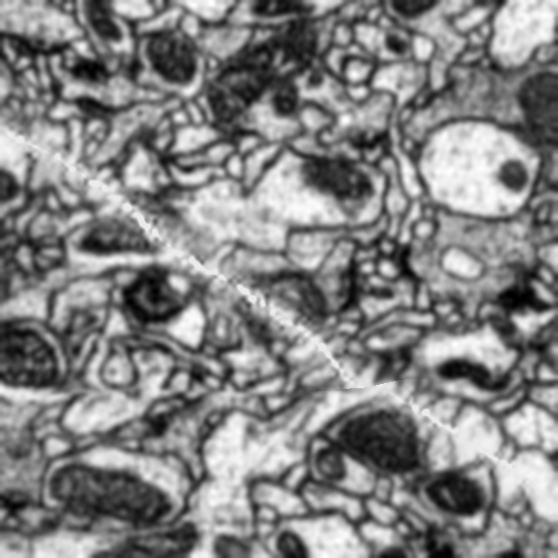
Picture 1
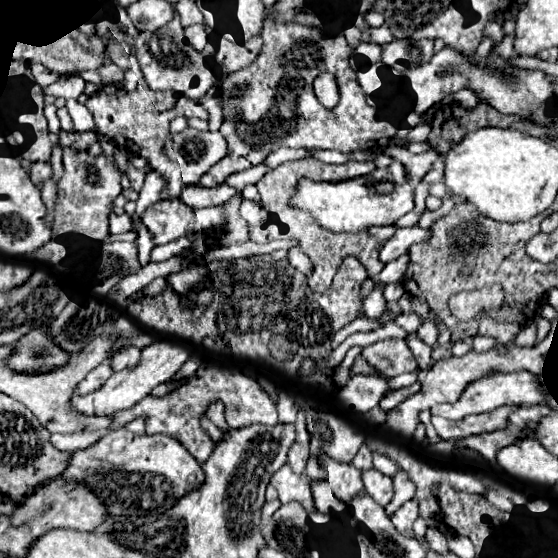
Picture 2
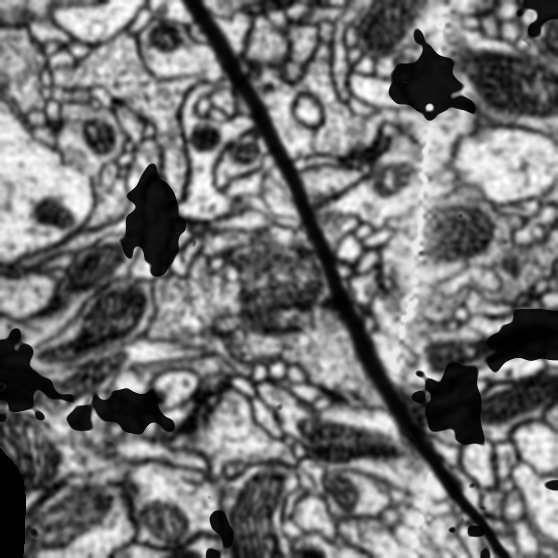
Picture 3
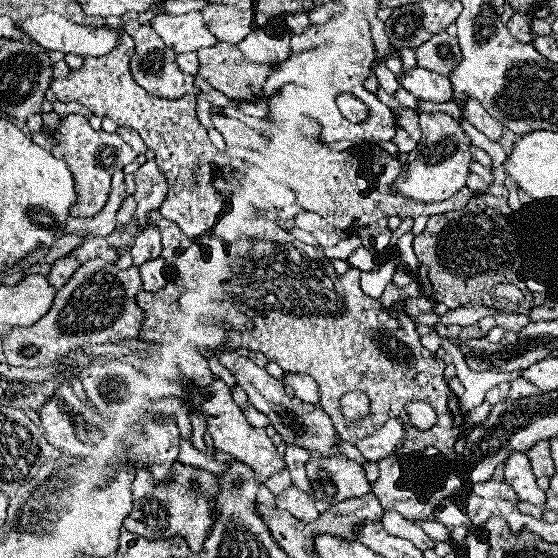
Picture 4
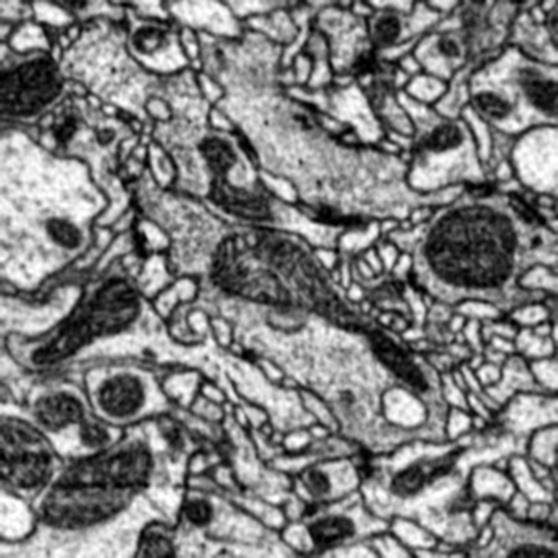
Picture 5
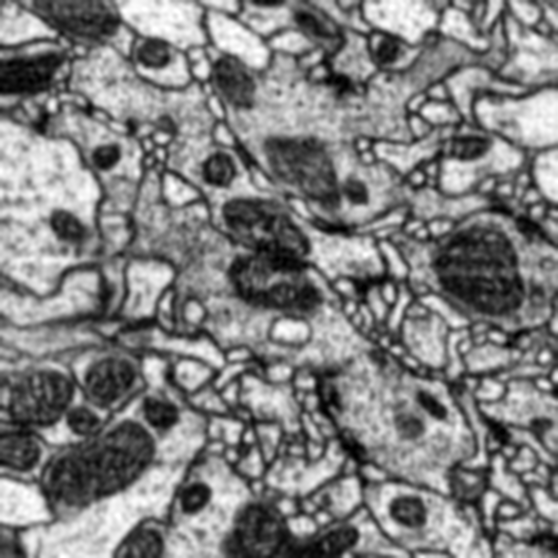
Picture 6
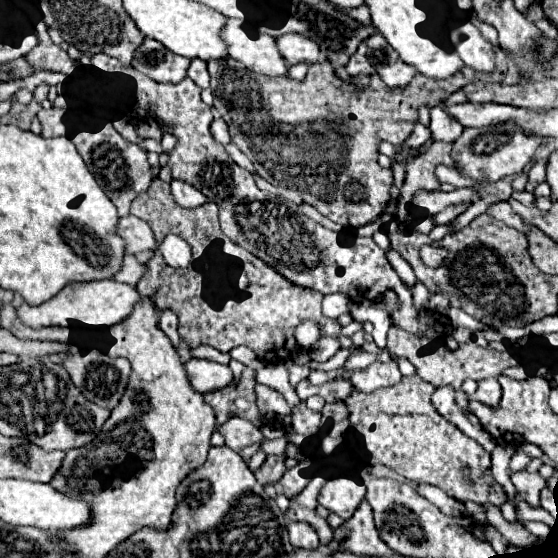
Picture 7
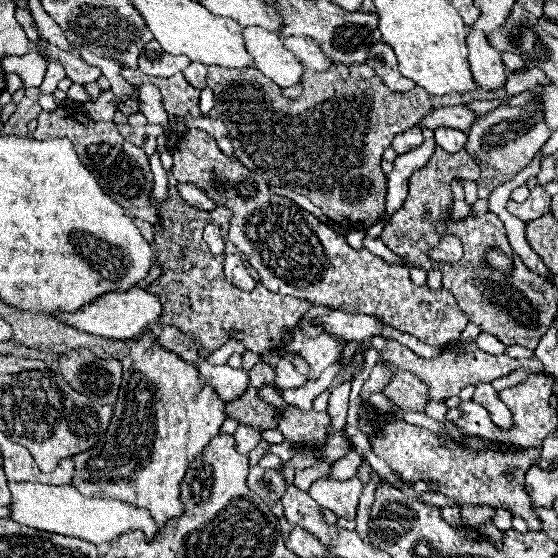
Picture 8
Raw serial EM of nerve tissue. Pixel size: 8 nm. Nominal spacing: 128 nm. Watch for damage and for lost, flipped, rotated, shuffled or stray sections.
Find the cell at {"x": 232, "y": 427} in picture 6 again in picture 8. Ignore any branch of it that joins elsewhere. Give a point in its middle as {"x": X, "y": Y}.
{"x": 247, "y": 439}

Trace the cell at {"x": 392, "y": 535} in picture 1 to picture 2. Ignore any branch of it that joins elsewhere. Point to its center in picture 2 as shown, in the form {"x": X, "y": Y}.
{"x": 388, "y": 548}

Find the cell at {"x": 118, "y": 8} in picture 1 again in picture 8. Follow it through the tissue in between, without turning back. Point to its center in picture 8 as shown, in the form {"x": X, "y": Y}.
{"x": 276, "y": 62}

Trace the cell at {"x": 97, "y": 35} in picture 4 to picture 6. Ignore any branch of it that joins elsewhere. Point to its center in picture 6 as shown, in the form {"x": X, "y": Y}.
{"x": 12, "y": 27}

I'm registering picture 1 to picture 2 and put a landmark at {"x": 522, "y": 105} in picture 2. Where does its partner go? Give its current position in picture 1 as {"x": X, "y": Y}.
{"x": 511, "y": 104}

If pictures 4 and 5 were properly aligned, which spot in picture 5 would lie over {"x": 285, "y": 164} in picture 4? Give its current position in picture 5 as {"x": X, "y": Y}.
{"x": 277, "y": 160}

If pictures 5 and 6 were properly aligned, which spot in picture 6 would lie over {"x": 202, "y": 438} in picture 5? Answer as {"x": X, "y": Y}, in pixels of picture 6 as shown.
{"x": 195, "y": 423}

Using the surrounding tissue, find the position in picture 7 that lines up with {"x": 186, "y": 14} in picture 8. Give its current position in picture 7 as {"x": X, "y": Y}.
{"x": 186, "y": 14}

